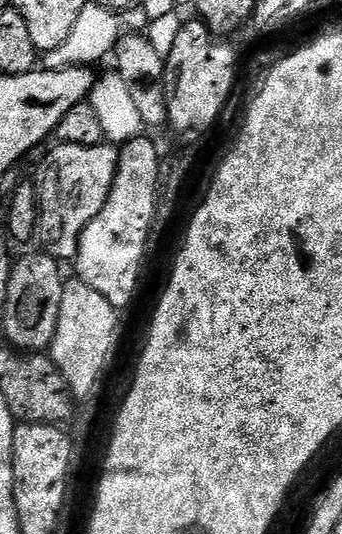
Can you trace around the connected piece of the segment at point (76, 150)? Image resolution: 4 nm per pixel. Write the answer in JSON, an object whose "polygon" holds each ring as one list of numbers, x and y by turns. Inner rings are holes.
{"polygon":[[64,143,55,145,53,151,41,162,41,171,35,177,35,191,37,204,37,228,35,231,35,242,38,242,40,249,52,258,58,260,76,259,77,242,81,233,87,228,89,221,103,208,107,196,113,187,113,177,117,175,116,149,105,144,95,146,80,146,75,143]]}

